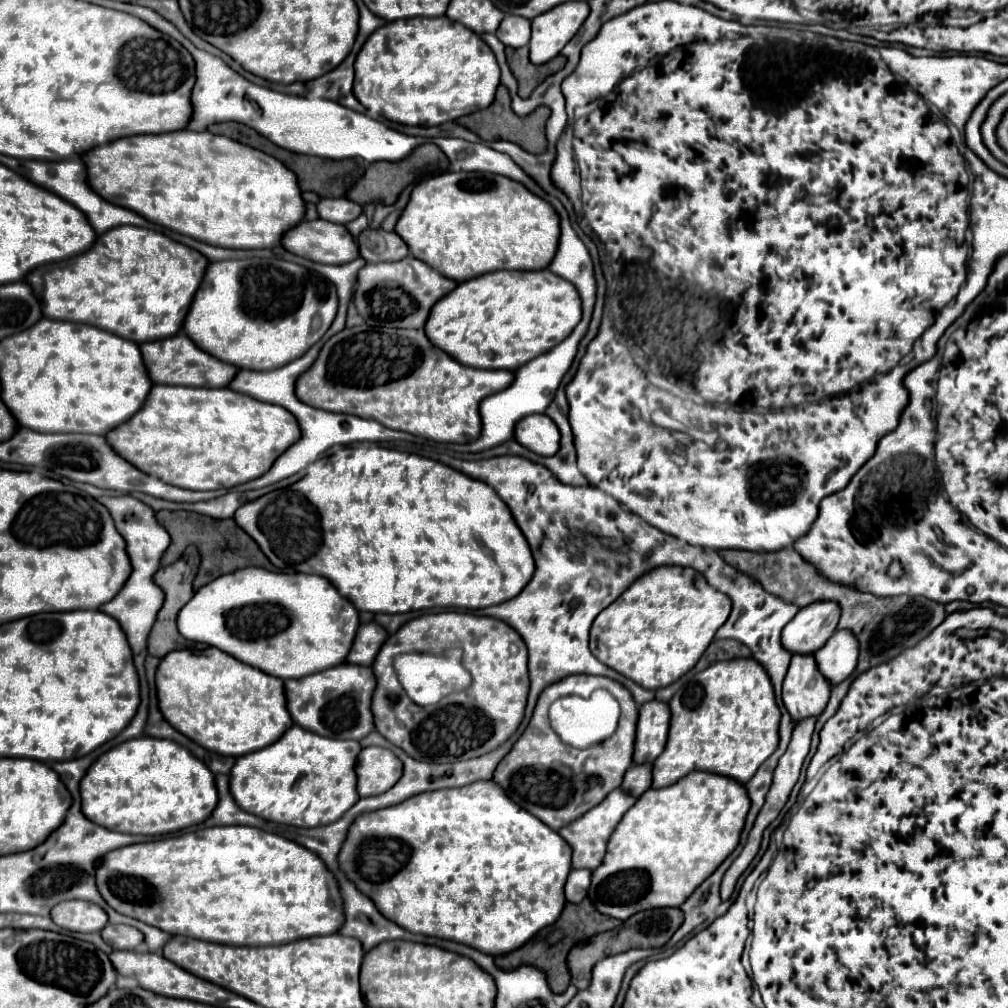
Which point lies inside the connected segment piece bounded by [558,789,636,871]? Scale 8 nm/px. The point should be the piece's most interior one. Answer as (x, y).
(587, 836)

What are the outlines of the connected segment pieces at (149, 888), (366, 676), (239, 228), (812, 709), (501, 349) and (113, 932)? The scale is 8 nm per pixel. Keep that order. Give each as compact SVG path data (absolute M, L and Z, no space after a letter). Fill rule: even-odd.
M230 825L230 827L208 827L208 829L198 829L190 833L182 833L176 837L160 839L160 841L150 841L150 843L136 843L128 845L122 849L114 849L102 857L102 861L96 867L96 885L102 895L102 899L118 913L134 917L138 921L144 921L152 927L162 929L168 935L186 935L202 941L212 941L212 943L222 943L222 945L280 945L280 943L290 943L294 939L304 939L304 937L314 937L314 935L332 935L342 927L344 923L344 913L342 913L342 899L338 891L338 883L334 881L334 875L326 869L324 861L318 859L312 851L306 847L300 847L294 841L288 841L280 835L260 831L256 827L244 827L244 825Z
M348 663L324 669L304 679L284 681L288 713L292 713L296 725L308 731L316 731L318 735L324 737L354 739L354 741L360 741L370 731L374 731L374 719L370 711L374 687L376 679L370 667L356 667Z
M176 131L172 135L134 135L132 139L116 139L108 147L96 147L84 155L88 167L88 185L102 195L104 201L144 215L144 219L228 249L270 249L280 245L284 231L304 217L304 201L300 197L296 175L278 159L210 131Z
M794 655L782 687L782 703L792 721L818 717L830 697L830 685L820 675L812 655Z
M494 271L458 283L432 307L424 331L436 347L448 351L462 365L516 371L566 339L580 315L578 291L552 271ZM562 331L564 335L560 335Z
M108 923L100 935L112 949L136 949L144 941L140 931L130 925L110 925Z

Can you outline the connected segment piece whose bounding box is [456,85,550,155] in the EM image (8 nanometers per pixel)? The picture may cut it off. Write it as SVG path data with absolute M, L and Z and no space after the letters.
M498 87L496 91L496 99L490 107L474 113L474 115L468 115L468 117L462 117L458 119L456 123L460 125L466 125L470 127L470 131L474 131L480 139L484 141L494 141L494 139L504 139L504 141L512 141L516 145L520 145L524 151L528 153L544 153L546 151L546 137L544 137L544 129L546 129L546 121L550 117L550 109L548 107L538 107L532 115L528 117L518 117L512 109L510 109L510 95L508 95L508 89L506 87Z

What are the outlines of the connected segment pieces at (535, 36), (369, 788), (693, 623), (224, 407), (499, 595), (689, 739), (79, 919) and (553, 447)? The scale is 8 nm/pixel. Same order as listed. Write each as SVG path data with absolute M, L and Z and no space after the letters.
M568 1L532 19L530 61L542 65L556 57L590 13L586 1Z
M364 747L356 761L356 791L360 797L388 791L402 775L400 759L384 747Z
M658 567L636 579L592 623L590 651L644 689L660 689L688 673L730 615L730 599L684 567Z
M154 385L144 401L144 407L120 427L114 427L104 435L110 447L128 459L134 467L144 469L148 475L156 475L164 483L172 483L184 489L208 491L208 489L230 489L234 485L252 481L264 475L278 455L282 455L294 441L300 439L300 427L292 413L278 405L256 401L248 395L240 395L228 387L206 389L206 387L174 387Z
M362 443L356 447L344 447L332 453L326 453L316 463L312 463L306 471L306 477L292 483L286 489L272 491L256 501L244 503L236 515L236 523L260 545L262 553L270 559L270 563L282 571L298 571L298 573L310 573L326 577L344 599L352 601L352 605L358 611L370 611L370 613L408 613L408 611L420 611L420 609L484 609L496 603L502 603L504 599L514 599L532 579L534 575L534 559L528 547L528 541L524 539L520 527L516 527L516 521L512 519L506 503L488 487L486 483L472 479L460 471L454 471L452 467L412 455L394 451L376 444Z
M752 657L720 661L710 665L702 673L696 673L686 689L674 693L668 707L672 713L668 743L662 755L652 765L652 789L662 789L664 785L668 787L692 771L708 771L708 773L724 775L744 785L754 777L758 767L778 747L780 709L776 705L774 689L768 679L768 673Z
M78 899L58 903L56 907L52 907L50 917L58 927L78 933L94 933L108 923L108 915L98 905Z
M528 415L516 423L514 439L540 455L554 455L560 447L560 431L548 415Z

